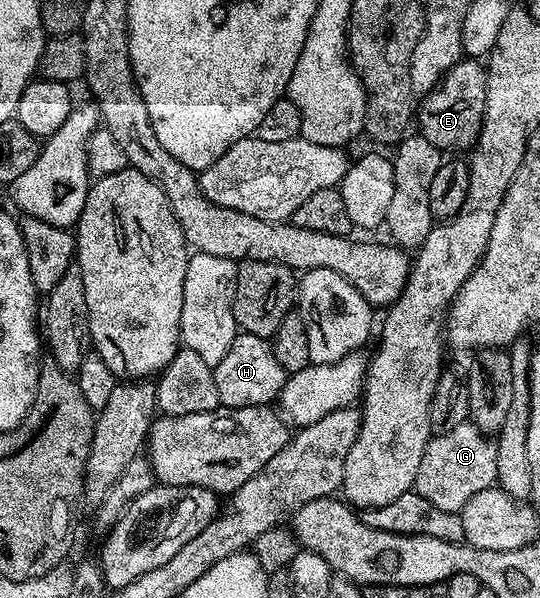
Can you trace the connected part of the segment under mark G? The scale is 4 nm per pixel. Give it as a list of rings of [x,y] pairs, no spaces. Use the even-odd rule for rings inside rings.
[[[472,421],[459,423],[446,433],[430,436],[429,445],[423,451],[423,463],[419,463],[415,492],[427,503],[435,503],[448,513],[460,514],[461,509],[479,491],[487,491],[497,485],[497,446],[486,434],[480,433]]]

